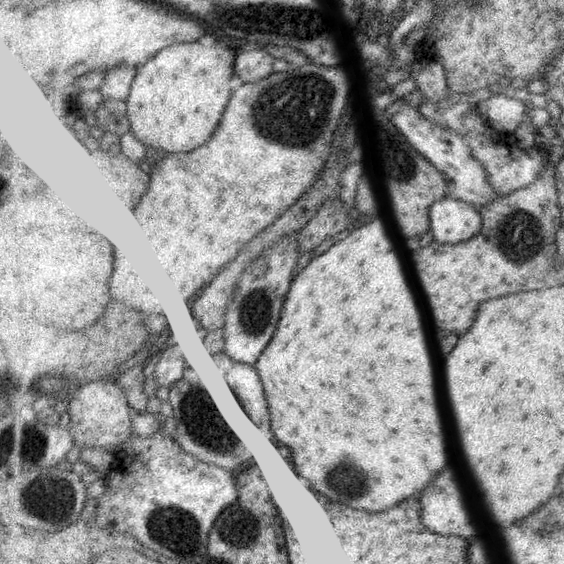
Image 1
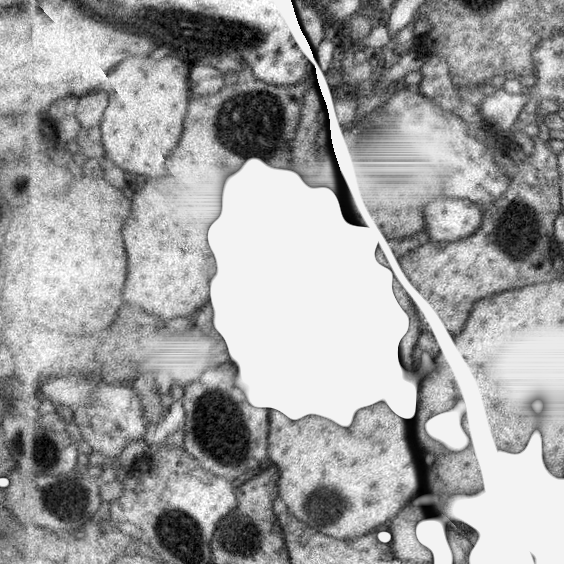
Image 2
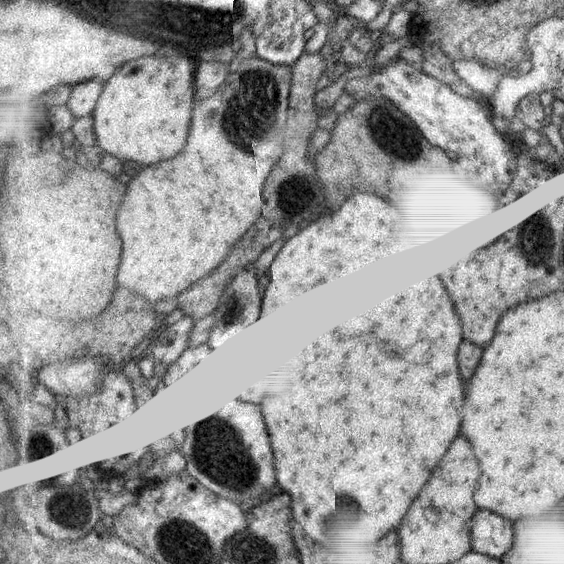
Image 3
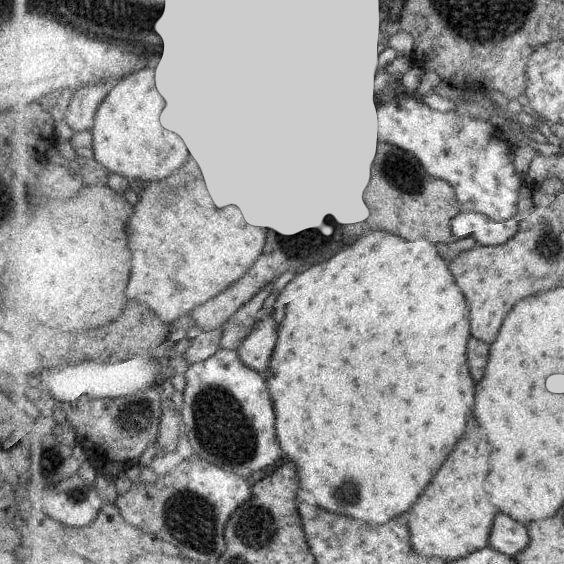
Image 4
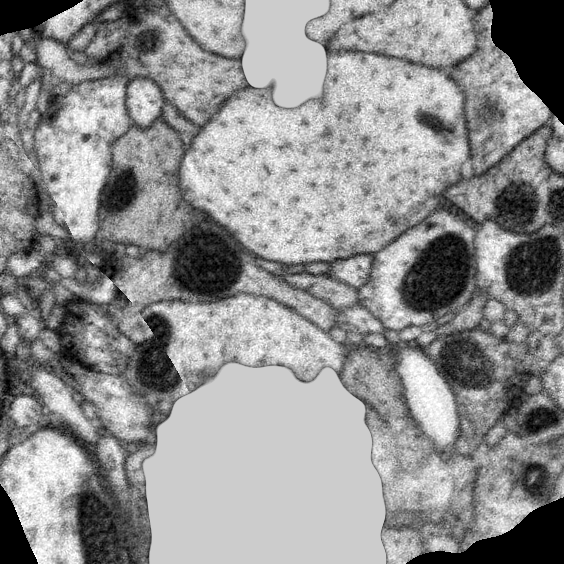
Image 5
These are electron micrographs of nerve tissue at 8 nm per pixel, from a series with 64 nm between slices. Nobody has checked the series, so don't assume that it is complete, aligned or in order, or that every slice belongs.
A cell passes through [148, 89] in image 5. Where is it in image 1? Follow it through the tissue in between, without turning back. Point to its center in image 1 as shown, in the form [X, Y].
[454, 221]

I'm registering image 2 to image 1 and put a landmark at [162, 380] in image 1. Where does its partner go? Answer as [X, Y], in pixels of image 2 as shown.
[174, 382]

